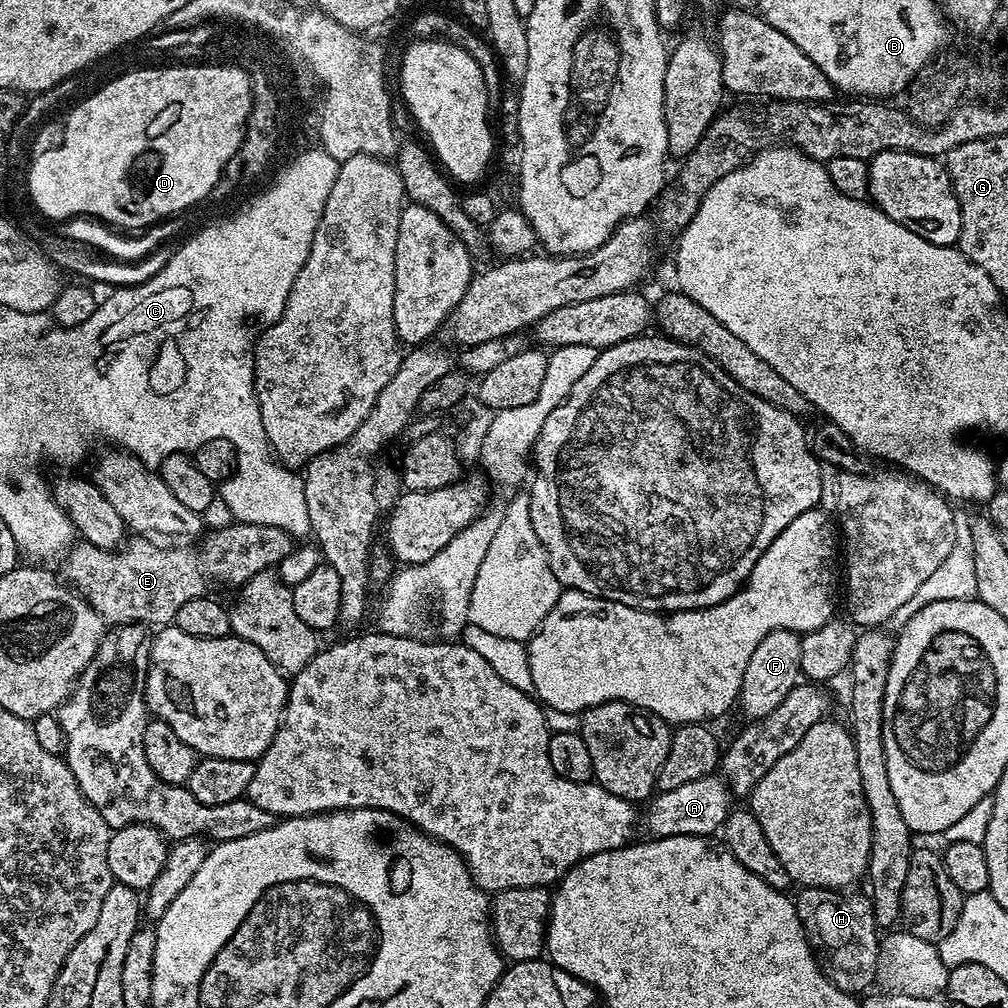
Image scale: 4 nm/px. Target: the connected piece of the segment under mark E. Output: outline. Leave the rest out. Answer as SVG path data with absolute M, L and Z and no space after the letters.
M239 522L205 531L197 548L159 548L155 539L132 539L122 550L76 542L63 557L63 579L112 626L171 625L179 608L190 598L205 595L212 583L243 586L259 571L275 569L294 547L294 537L286 529Z

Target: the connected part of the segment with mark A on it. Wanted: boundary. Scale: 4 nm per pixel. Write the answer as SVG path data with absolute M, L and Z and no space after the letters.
M713 774L706 778L698 778L694 782L686 782L686 786L678 786L678 790L660 792L647 801L648 809L642 812L642 828L649 837L661 836L706 836L712 832L719 833L724 827L729 812L734 808L734 797L727 780Z

